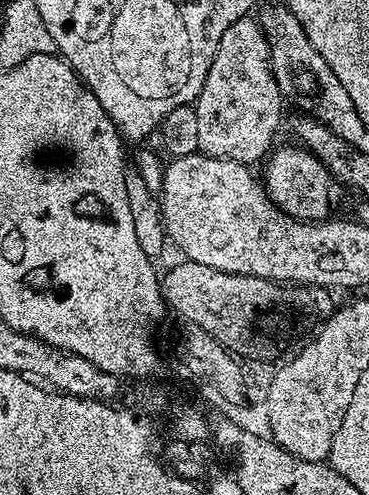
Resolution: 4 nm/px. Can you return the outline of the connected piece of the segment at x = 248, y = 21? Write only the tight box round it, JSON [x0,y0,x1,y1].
[193,17,284,165]

